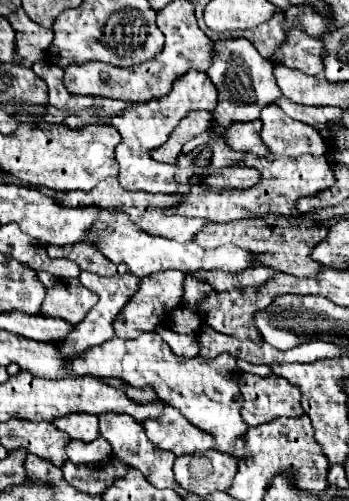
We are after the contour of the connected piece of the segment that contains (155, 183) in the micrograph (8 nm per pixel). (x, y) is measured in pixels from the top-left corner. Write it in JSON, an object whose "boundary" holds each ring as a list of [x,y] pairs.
{"boundary":[[[190,70],[188,74],[184,74],[182,78],[178,78],[170,90],[170,94],[162,96],[162,98],[154,98],[146,104],[138,104],[132,108],[122,110],[118,116],[110,118],[110,126],[116,128],[122,136],[120,144],[116,146],[116,160],[118,160],[118,168],[120,168],[120,186],[124,190],[144,190],[144,192],[152,192],[152,194],[172,194],[178,188],[178,182],[174,178],[176,174],[176,166],[168,166],[168,164],[160,164],[156,160],[150,158],[150,150],[164,144],[170,136],[170,132],[176,128],[176,124],[190,112],[190,110],[206,110],[206,112],[214,112],[216,108],[216,100],[218,92],[214,88],[214,84],[208,80],[208,76],[204,72],[198,70]]]}

